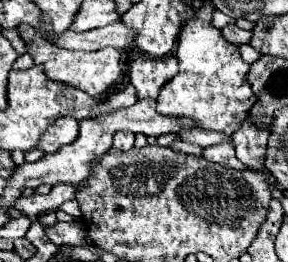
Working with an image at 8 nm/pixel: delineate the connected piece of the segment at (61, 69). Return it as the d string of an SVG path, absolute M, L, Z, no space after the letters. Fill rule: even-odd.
M22 25L22 27L18 27L18 31L28 47L28 55L34 59L36 65L44 67L44 73L48 79L54 79L64 85L72 85L80 91L86 91L90 97L104 95L124 73L124 63L120 59L120 53L112 47L106 47L100 51L70 51L70 49L62 49L62 47L46 41L30 25Z

